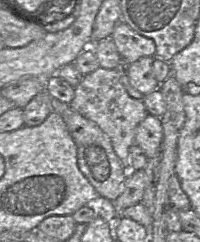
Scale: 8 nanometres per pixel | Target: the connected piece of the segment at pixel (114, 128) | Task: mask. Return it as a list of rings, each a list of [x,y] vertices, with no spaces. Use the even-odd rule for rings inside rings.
[[[99,67],[92,73],[84,75],[80,84],[74,88],[75,95],[69,104],[70,107],[96,123],[108,135],[116,155],[129,170],[130,148],[135,144],[136,129],[148,115],[143,101],[134,99],[128,94],[115,69]]]

